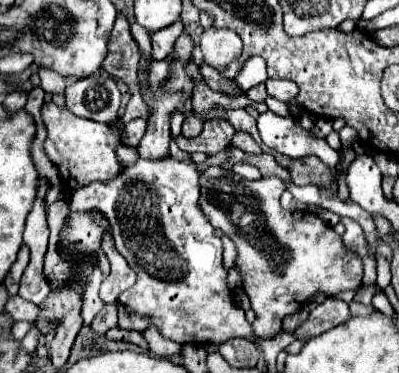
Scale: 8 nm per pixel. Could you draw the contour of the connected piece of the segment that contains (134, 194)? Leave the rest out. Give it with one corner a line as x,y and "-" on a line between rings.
172,156
160,160
136,160
132,166
106,182
66,192
70,210
100,212
114,236
116,250
126,258
138,280
118,296
118,302
150,316
162,336
178,344
224,342
226,338
248,338
252,326
244,310
234,304
226,286
222,266
222,242
198,208
198,170
192,160
180,162

